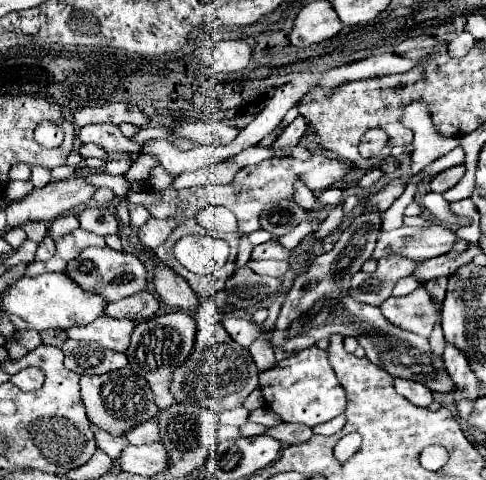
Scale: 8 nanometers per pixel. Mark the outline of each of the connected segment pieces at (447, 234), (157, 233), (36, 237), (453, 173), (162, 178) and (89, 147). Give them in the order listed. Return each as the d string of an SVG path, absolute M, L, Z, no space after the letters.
M403 225L395 231L383 231L379 235L373 259L381 259L391 253L401 253L401 255L423 261L423 259L431 259L431 257L449 253L455 241L457 241L455 231L443 225L433 225L427 229Z
M149 219L141 229L139 229L139 239L143 243L143 247L147 249L155 249L161 243L165 243L165 239L169 237L169 233L177 227L177 223L173 219Z
M29 221L29 223L23 223L21 229L27 233L29 239L33 241L41 241L41 237L45 237L47 233L47 225L43 221Z
M463 165L451 167L451 169L435 175L435 177L429 181L429 189L435 191L435 193L445 193L447 189L455 187L463 175L465 175L465 167L463 167Z
M161 165L155 167L155 169L151 169L149 183L151 183L153 189L157 189L157 191L167 189L171 185L171 181L173 181L173 177L169 177L169 173L165 173L165 169L161 169Z
M85 143L85 145L81 145L81 155L83 155L83 157L97 157L97 159L107 159L107 153L105 153L101 147L93 145L93 143Z

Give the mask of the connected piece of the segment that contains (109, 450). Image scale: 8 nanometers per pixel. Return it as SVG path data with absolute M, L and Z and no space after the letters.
M93 427L93 431L95 431L95 437L97 437L97 447L103 449L103 451L105 451L109 457L113 457L113 459L119 459L119 457L121 457L121 451L129 445L127 439L113 437L113 435L97 429L97 427Z

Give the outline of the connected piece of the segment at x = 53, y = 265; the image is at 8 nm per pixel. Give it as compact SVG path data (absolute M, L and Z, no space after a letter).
M75 229L71 233L67 233L65 237L59 237L57 239L57 251L51 259L47 261L31 261L25 269L25 276L36 277L43 273L62 272L65 269L65 265L75 259L81 249L85 247L91 247L91 245L97 245L97 247L105 247L105 241L103 237L95 235L95 233L89 233L85 229Z

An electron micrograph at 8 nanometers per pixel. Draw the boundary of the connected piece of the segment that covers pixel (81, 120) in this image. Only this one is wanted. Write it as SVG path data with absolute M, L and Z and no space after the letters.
M107 103L103 107L85 107L85 109L77 111L73 115L73 119L79 127L91 125L91 123L113 123L113 125L131 123L141 129L141 127L149 125L149 117L143 115L141 109L137 109L135 105L129 105L129 103Z

